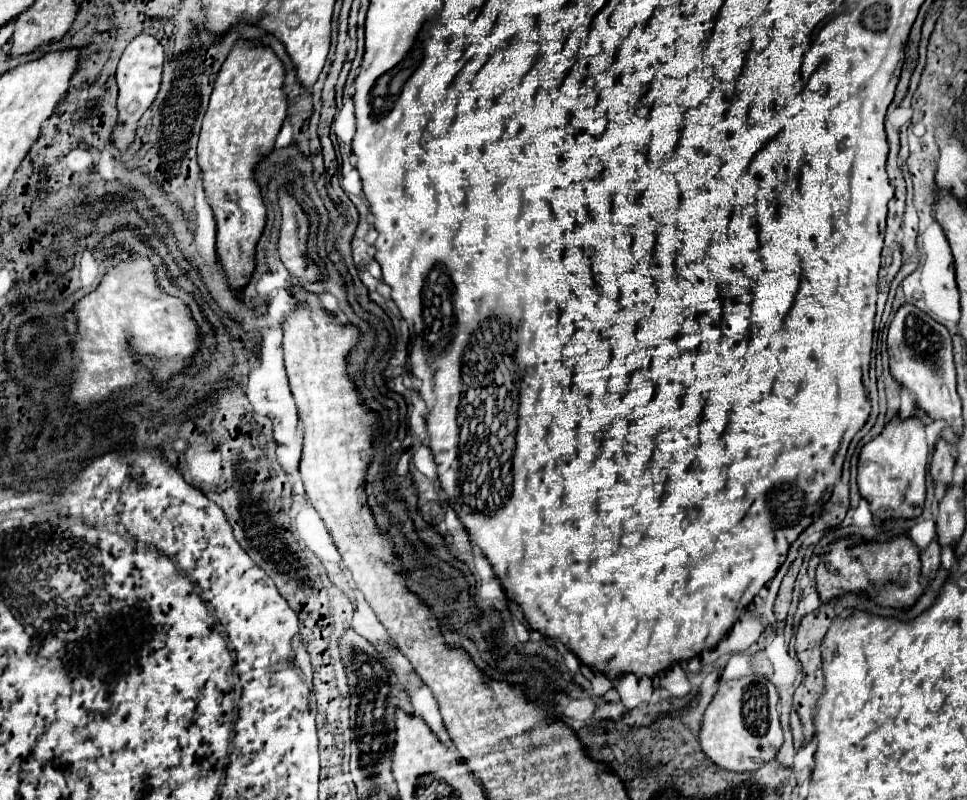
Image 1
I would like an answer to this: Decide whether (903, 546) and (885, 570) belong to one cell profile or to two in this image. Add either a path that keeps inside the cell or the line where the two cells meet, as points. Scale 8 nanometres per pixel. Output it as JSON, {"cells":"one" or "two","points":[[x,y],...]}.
{"cells":"one","points":[[891,555]]}

